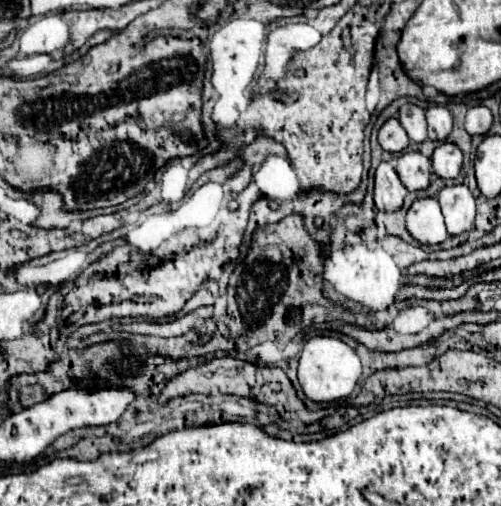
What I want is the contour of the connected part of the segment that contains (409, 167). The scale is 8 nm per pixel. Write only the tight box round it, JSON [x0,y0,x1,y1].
[396,151,430,191]

